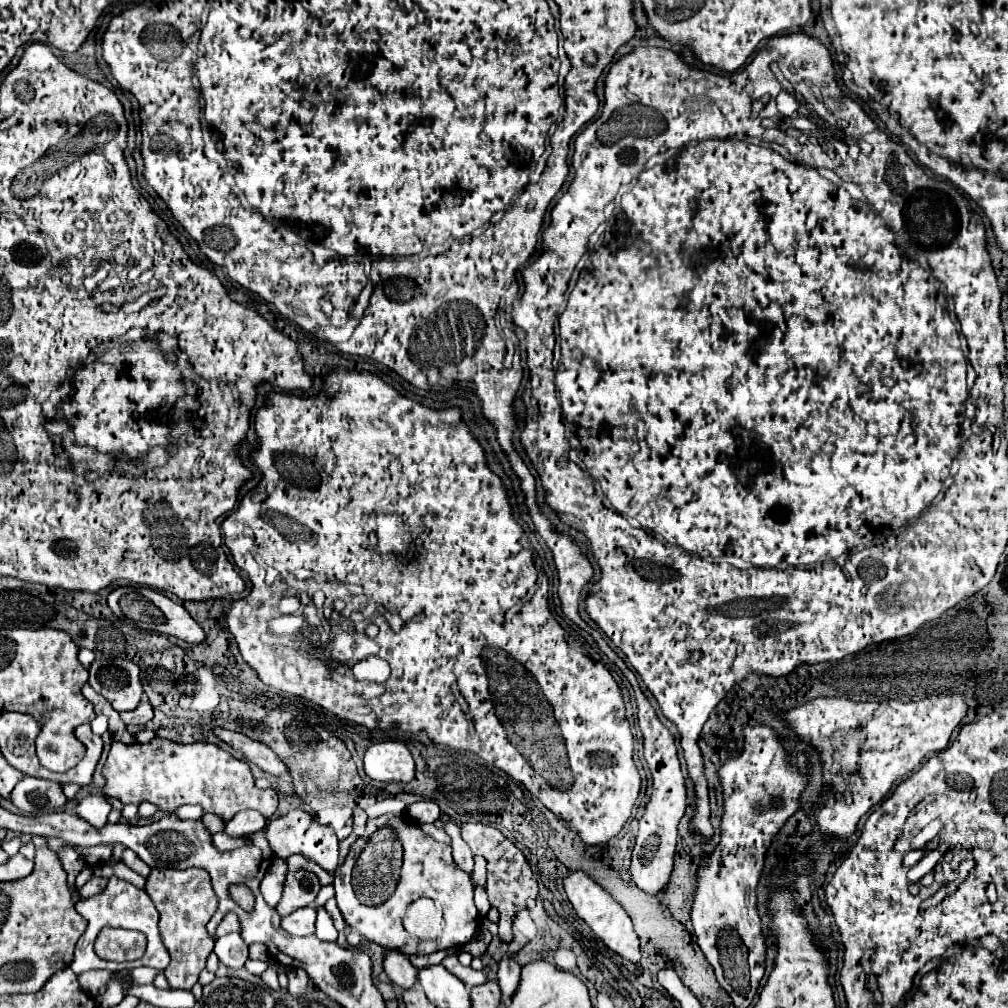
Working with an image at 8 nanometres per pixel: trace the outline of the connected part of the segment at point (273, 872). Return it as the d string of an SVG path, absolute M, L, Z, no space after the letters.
M275 857L260 883L260 892L271 907L275 907L281 899L283 884L288 867L282 858Z

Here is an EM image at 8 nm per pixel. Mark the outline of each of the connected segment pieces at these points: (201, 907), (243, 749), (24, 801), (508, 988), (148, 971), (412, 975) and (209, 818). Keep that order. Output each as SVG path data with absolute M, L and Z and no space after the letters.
M153 868L145 892L151 896L155 908L161 914L159 934L161 940L171 954L171 964L163 970L171 988L191 990L191 986L199 980L199 972L205 968L205 960L213 950L213 938L207 932L207 922L217 910L217 898L211 888L211 878L205 870L189 868L189 870L173 870L173 868Z
M213 728L215 734L227 742L233 750L237 750L239 754L243 754L247 758L247 762L259 766L263 772L267 774L273 774L273 776L283 776L283 774L289 774L289 768L281 762L281 758L271 750L267 748L265 744L261 742L255 742L251 738L247 738L245 734L239 734L239 732L231 732L231 730L223 730L223 728Z
M25 776L11 792L11 802L23 814L41 814L59 810L67 804L67 796L63 794L61 784L41 778Z
M501 958L499 960L497 982L499 982L499 988L501 988L505 1004L509 1002L509 998L513 996L517 984L519 984L519 972L521 972L521 966L513 958Z
M137 967L130 970L130 976L133 976L133 984L149 984L155 980L159 972L157 969L149 967Z
M387 950L383 956L383 970L389 980L401 988L413 988L417 982L417 968L403 952Z
M203 814L201 816L201 822L205 824L205 828L209 828L209 832L221 832L223 830L223 822L221 822L221 818L217 818L215 814Z

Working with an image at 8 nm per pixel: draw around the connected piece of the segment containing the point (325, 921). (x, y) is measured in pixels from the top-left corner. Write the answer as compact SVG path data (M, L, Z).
M319 908L317 910L317 932L315 934L317 934L317 938L327 940L327 942L337 940L337 930L333 926L331 916L325 912L325 908Z

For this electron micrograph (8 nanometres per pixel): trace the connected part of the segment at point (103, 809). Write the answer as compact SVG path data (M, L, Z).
M89 794L77 804L77 814L93 826L105 826L113 806L101 794Z

